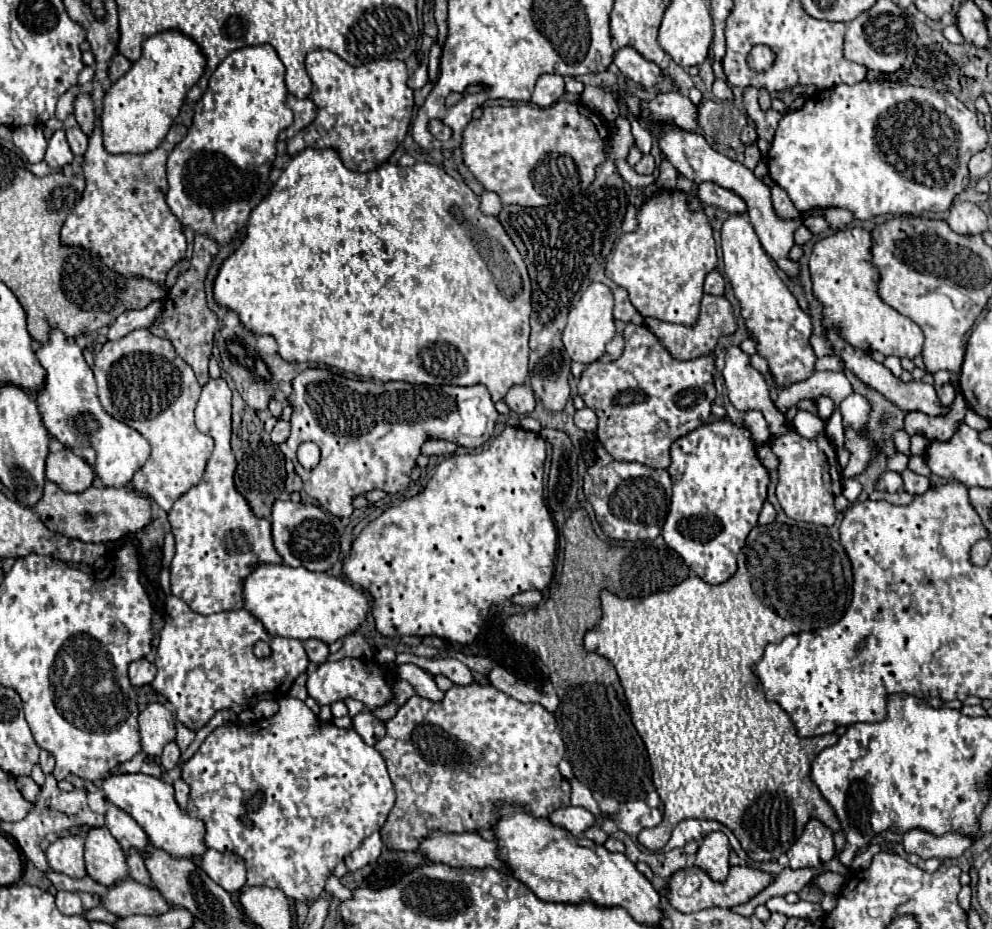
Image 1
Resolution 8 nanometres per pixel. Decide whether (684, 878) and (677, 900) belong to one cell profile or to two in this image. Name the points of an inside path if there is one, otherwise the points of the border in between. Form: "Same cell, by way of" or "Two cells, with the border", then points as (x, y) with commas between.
Same cell, by way of (675, 888)

